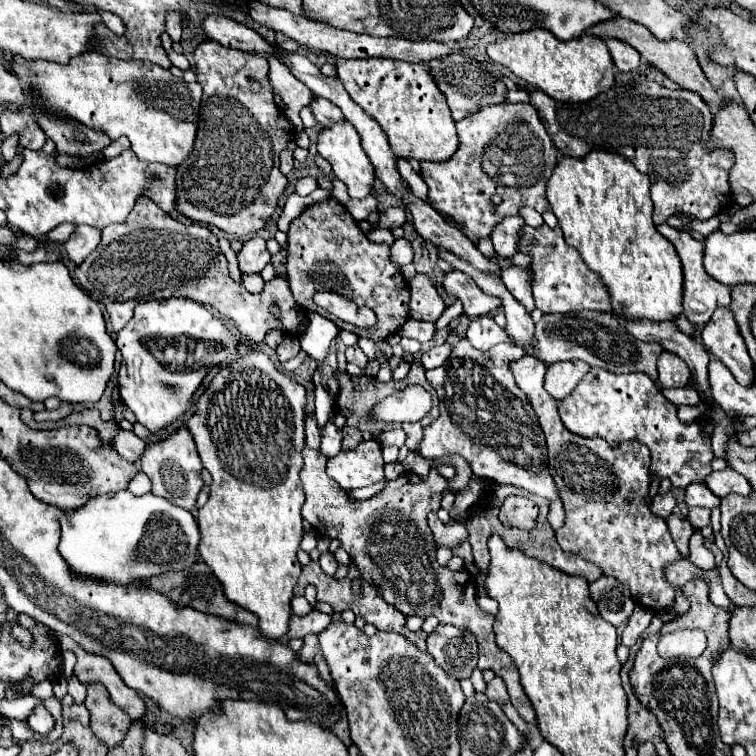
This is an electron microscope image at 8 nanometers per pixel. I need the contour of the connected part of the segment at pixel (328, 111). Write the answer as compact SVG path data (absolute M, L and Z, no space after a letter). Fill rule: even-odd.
M313 97L313 101L307 107L311 109L311 113L319 125L331 125L333 121L343 119L341 109L337 109L331 101L321 99L321 97Z

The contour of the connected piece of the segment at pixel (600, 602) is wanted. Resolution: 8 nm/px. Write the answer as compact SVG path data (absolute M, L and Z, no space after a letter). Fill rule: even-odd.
M601 577L599 581L589 583L589 593L605 621L609 621L615 627L627 623L635 607L629 587L621 585L613 577Z

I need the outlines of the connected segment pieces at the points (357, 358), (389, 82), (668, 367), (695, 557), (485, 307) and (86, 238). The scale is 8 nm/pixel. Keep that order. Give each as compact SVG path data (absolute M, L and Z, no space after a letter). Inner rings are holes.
M347 347L345 357L347 357L347 363L353 363L357 367L365 367L365 363L367 363L367 357L359 347Z
M335 57L337 77L353 97L385 131L397 157L417 161L447 161L457 151L457 131L443 91L433 81L429 67L397 59Z
M663 351L659 361L657 361L657 369L659 369L659 385L663 389L669 387L685 387L689 383L691 371L685 365L685 361L669 351Z
M696 533L696 536L694 536L694 544L692 545L689 561L691 561L693 565L697 565L697 567L703 567L703 569L713 569L713 565L715 565L715 557L713 557L713 553L705 547L703 536L701 536L700 533Z
M457 271L445 273L443 289L445 293L453 295L463 303L463 313L469 317L489 315L501 307L501 303L495 297L481 293L477 283L473 283L471 277L465 277L465 273L457 273Z
M79 225L75 233L69 237L69 241L65 243L65 251L69 253L71 261L79 265L99 245L99 241L101 241L99 229L93 229L89 225Z

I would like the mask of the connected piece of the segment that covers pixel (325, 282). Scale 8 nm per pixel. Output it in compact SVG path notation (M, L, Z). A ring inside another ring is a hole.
M325 199L315 205L305 207L305 211L291 221L287 239L287 281L291 287L291 293L297 303L301 303L303 309L321 313L323 317L337 321L339 329L353 331L355 335L369 337L373 341L385 339L393 335L407 319L407 303L409 303L409 287L401 275L401 267L393 265L389 261L389 245L387 243L373 243L365 237L365 233L359 231L359 225L353 217L349 217L349 211L335 201ZM315 291L335 291L341 295L351 297L357 305L369 307L377 323L369 329L355 327L351 323L345 323L337 317L331 317L329 311L317 307L313 303Z

